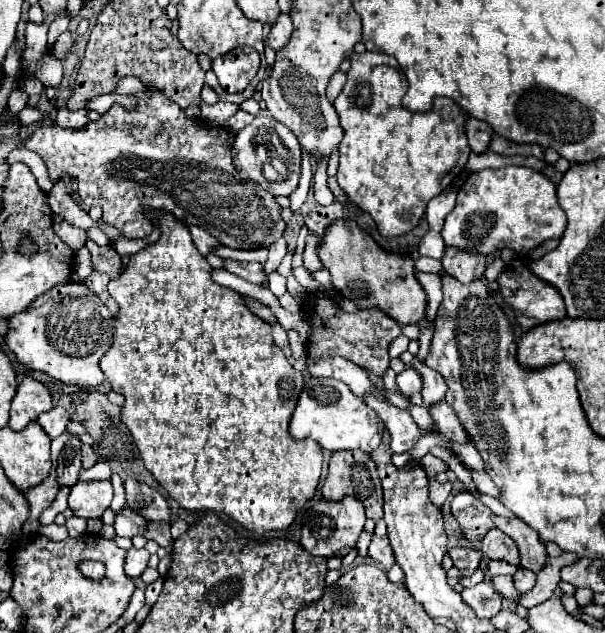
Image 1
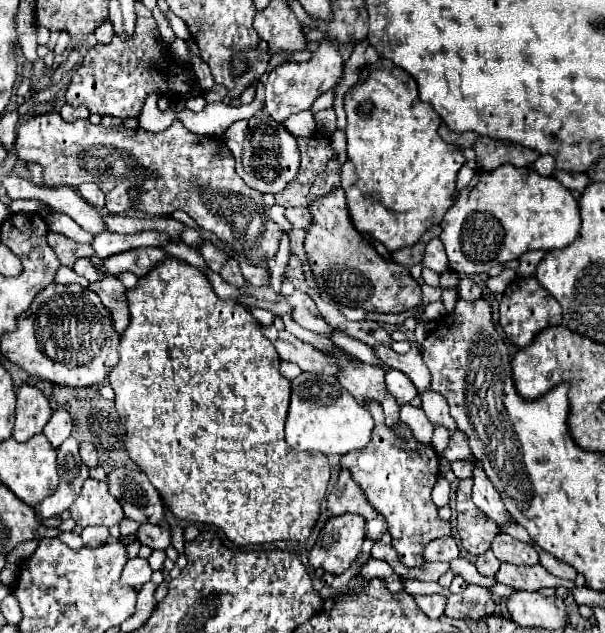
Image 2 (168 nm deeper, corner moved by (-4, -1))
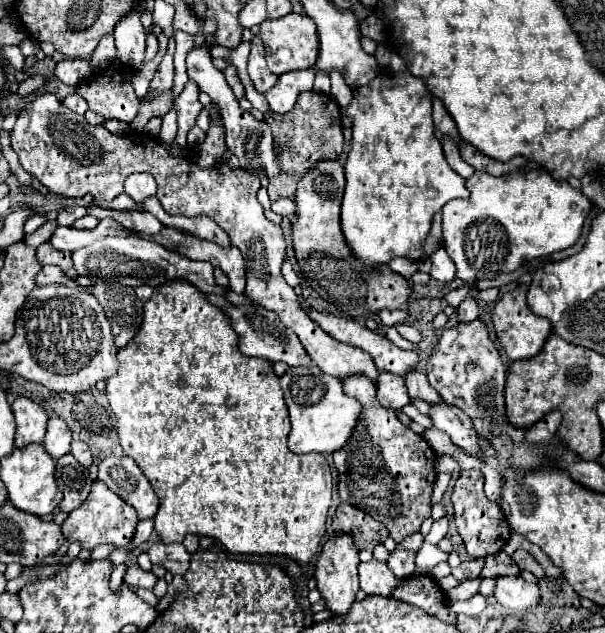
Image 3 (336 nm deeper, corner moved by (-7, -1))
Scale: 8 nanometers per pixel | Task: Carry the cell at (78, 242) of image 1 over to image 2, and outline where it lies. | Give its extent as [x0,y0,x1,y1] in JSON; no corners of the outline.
[47,231,93,267]

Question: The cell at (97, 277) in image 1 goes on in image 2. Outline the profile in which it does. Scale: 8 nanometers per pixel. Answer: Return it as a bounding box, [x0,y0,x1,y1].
[89,277,129,333]

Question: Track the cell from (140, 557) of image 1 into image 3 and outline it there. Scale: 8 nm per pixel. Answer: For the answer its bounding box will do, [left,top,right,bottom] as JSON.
[124,565,156,589]

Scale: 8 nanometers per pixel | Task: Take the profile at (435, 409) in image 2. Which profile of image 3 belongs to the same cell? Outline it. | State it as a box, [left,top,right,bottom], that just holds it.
[404,369,440,403]

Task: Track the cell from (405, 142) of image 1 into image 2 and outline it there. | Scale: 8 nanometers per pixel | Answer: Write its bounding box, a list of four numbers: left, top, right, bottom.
[341,59,465,251]

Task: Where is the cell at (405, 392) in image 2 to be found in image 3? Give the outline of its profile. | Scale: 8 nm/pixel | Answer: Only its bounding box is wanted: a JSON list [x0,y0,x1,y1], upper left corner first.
[376,373,410,409]

